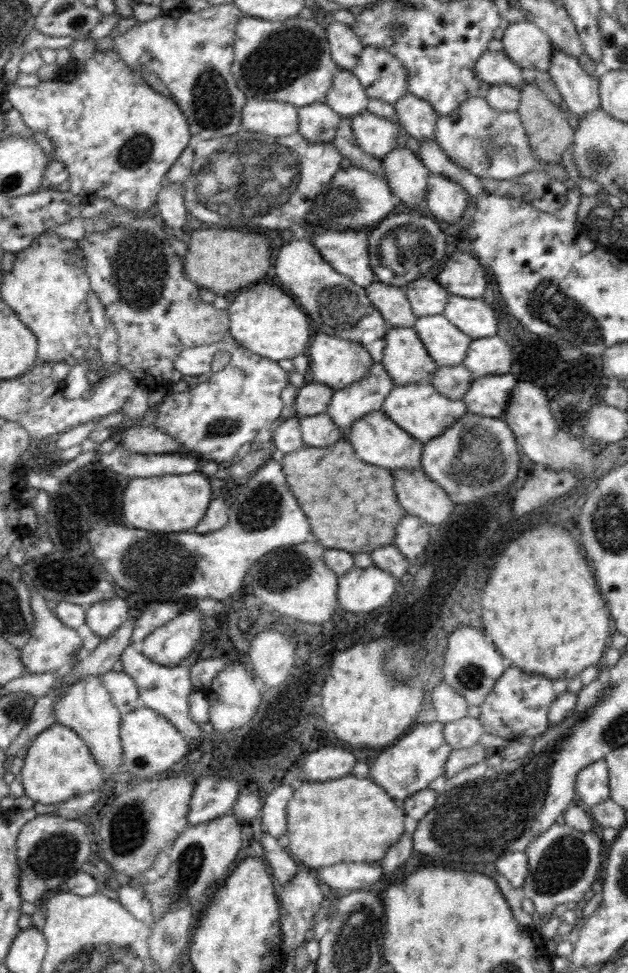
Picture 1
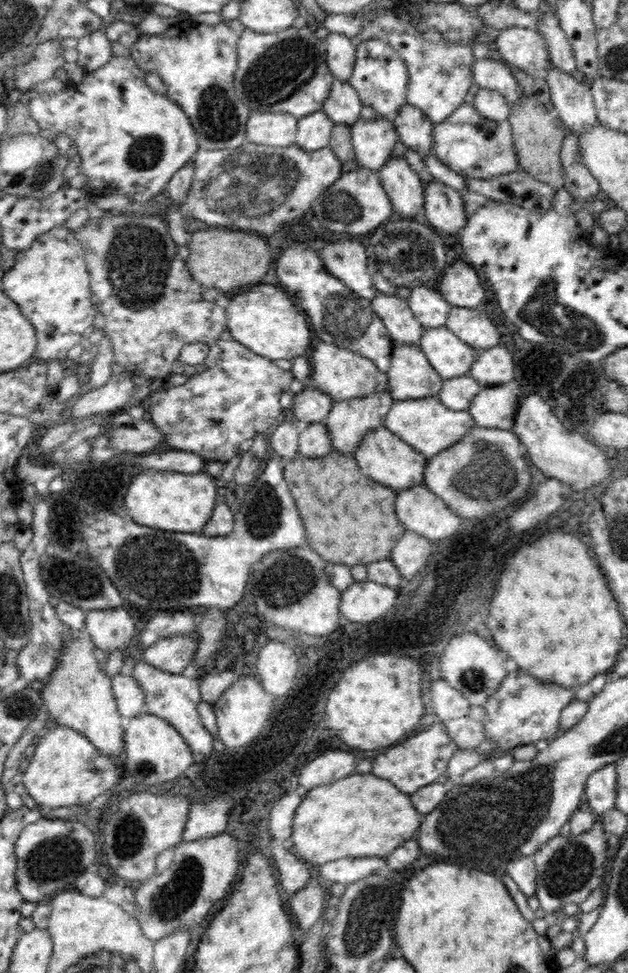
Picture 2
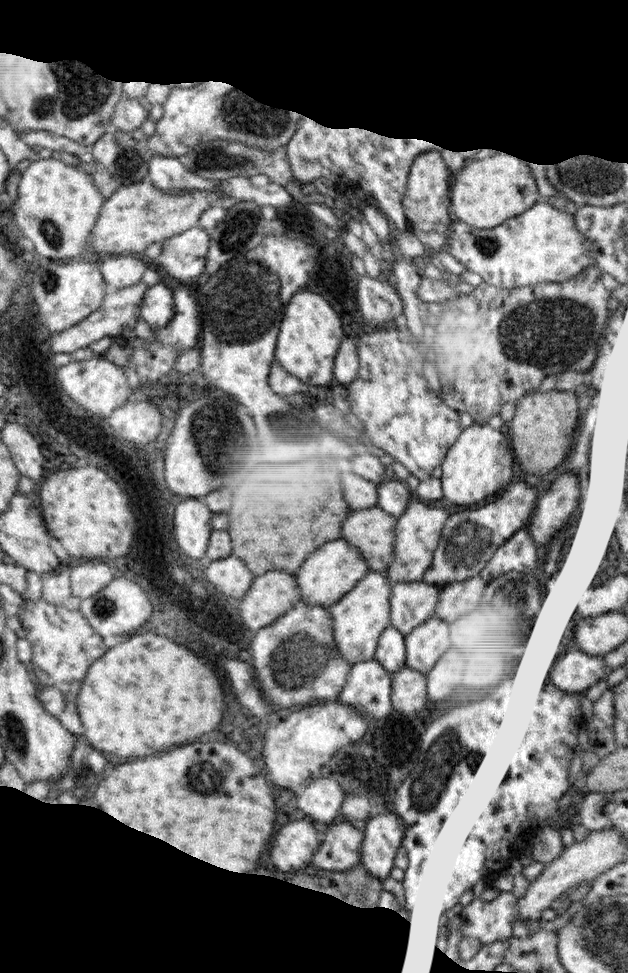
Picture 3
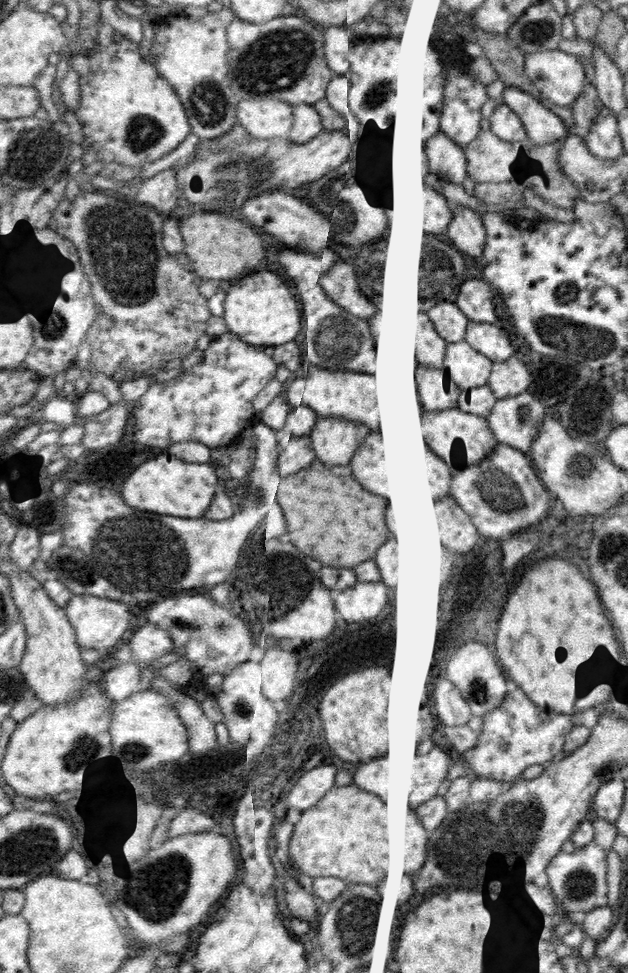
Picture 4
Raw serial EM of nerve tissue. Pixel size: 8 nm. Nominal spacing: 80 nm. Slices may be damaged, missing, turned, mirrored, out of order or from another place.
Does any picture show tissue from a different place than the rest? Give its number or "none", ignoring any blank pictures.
none

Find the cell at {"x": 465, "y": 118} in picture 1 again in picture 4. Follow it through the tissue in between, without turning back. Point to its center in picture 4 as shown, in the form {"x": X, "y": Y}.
{"x": 488, "y": 159}

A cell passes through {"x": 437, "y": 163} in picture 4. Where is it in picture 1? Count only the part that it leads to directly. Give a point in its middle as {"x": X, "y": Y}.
{"x": 418, "y": 117}

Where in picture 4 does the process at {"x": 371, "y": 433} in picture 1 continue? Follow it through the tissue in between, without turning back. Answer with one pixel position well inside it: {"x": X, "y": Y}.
{"x": 377, "y": 465}

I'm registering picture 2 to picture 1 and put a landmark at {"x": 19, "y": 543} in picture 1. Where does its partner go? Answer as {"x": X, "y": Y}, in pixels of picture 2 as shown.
{"x": 20, "y": 543}

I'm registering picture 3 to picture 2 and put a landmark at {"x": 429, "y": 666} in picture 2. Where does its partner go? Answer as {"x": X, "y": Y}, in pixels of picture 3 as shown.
{"x": 123, "y": 572}

